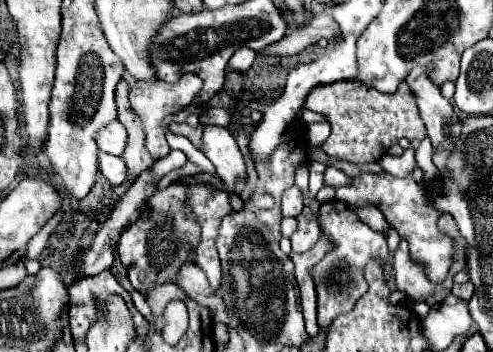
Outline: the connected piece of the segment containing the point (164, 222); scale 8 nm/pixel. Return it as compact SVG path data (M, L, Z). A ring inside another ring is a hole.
M172 183L164 191L156 191L154 197L146 201L148 211L134 225L130 225L118 241L118 257L128 271L130 283L140 293L144 293L144 289L152 281L174 281L178 267L186 259L192 259L192 247L200 239L200 227L194 215L184 207L184 199L186 185L182 183Z

